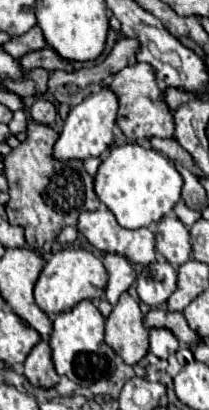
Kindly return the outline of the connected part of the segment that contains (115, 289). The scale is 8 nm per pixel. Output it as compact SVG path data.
M106 254L104 256L104 266L108 270L108 286L106 286L106 300L114 306L120 298L122 292L126 292L134 280L136 272L132 264L128 262L126 256L120 254Z

